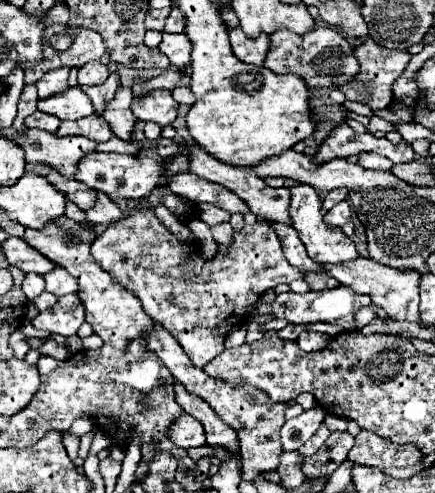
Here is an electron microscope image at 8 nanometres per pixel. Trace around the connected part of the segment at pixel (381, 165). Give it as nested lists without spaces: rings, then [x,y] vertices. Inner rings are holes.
[[[366,152],[366,154],[360,154],[358,156],[358,164],[362,168],[368,168],[368,170],[390,170],[392,168],[392,162],[380,154],[374,154],[374,152]]]

